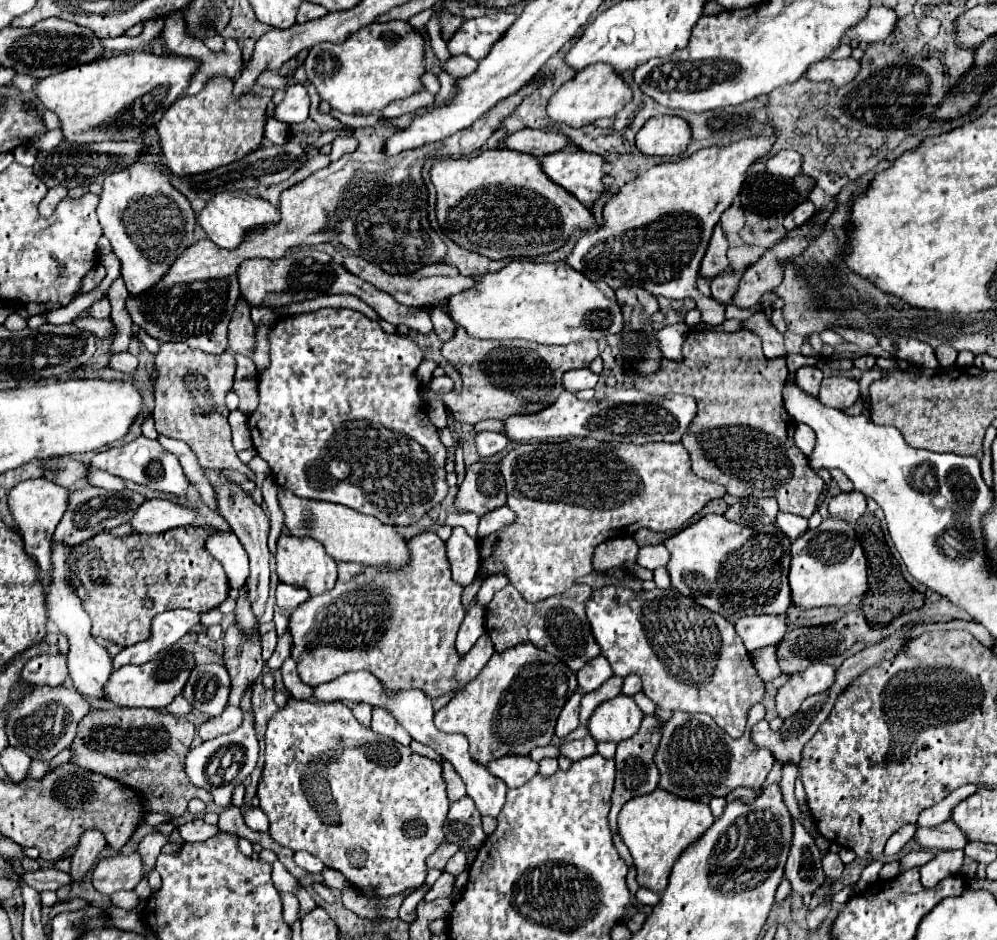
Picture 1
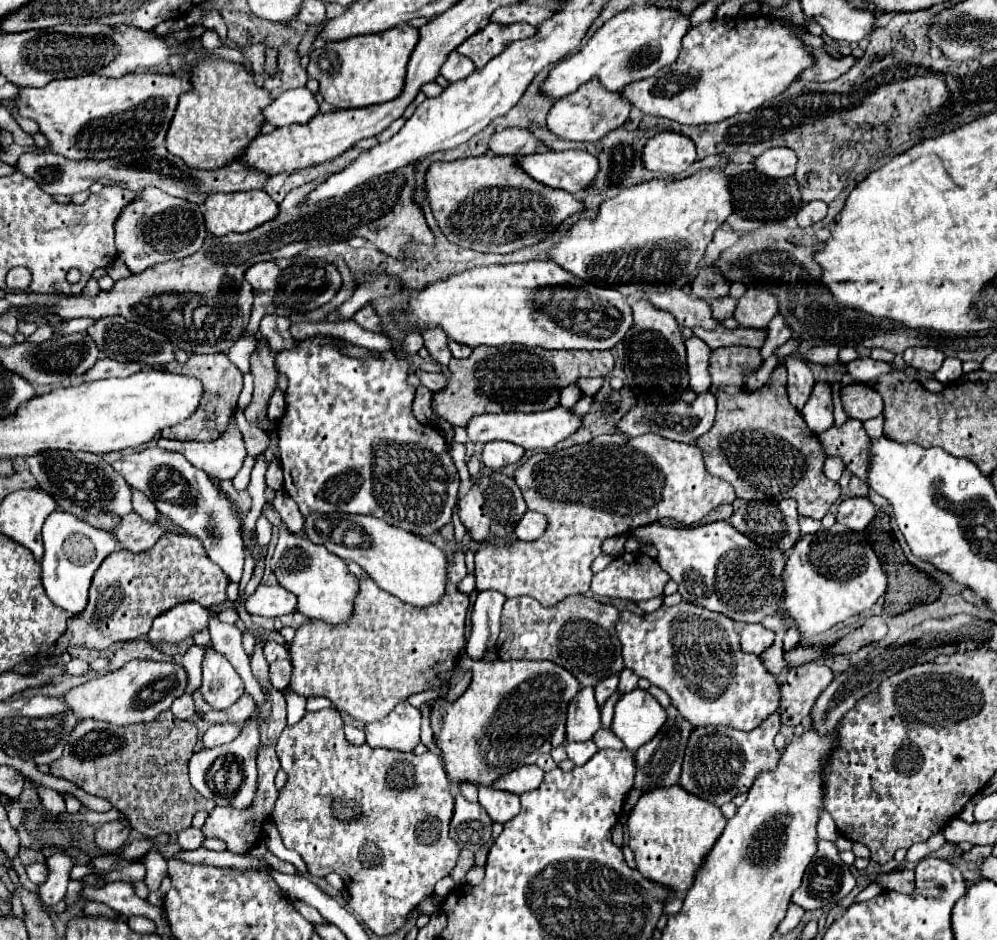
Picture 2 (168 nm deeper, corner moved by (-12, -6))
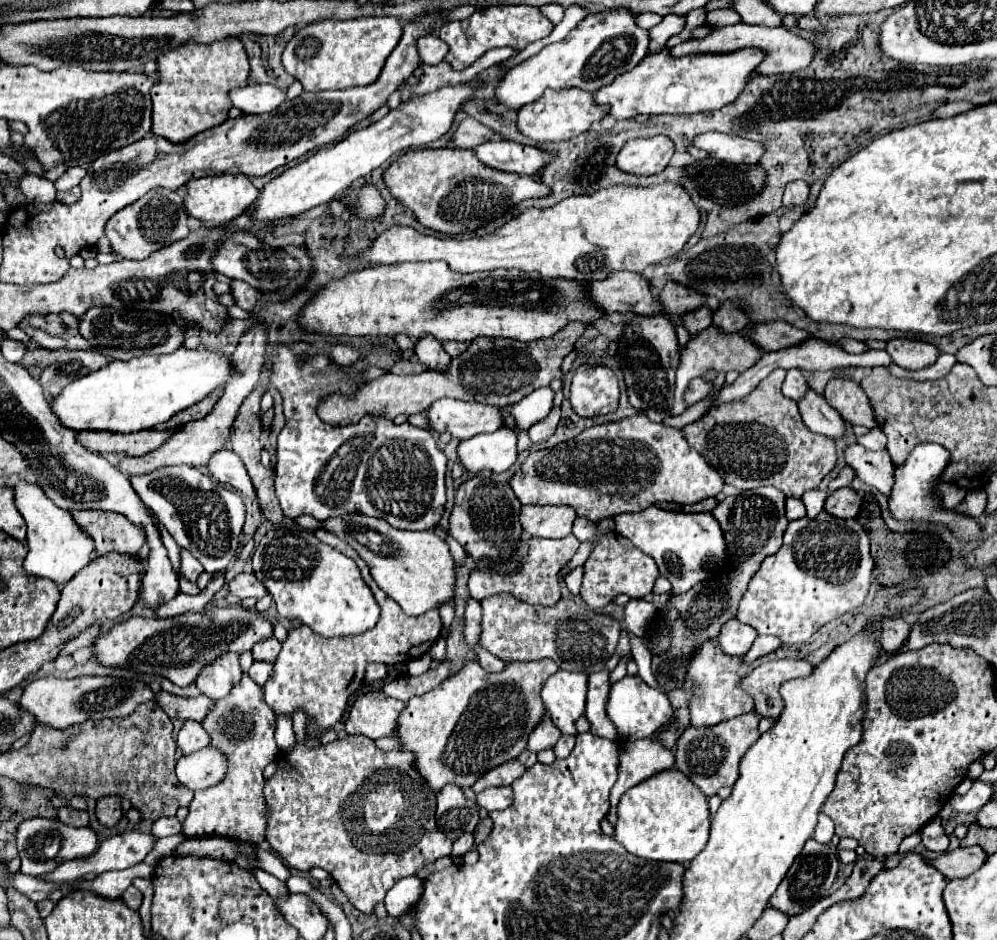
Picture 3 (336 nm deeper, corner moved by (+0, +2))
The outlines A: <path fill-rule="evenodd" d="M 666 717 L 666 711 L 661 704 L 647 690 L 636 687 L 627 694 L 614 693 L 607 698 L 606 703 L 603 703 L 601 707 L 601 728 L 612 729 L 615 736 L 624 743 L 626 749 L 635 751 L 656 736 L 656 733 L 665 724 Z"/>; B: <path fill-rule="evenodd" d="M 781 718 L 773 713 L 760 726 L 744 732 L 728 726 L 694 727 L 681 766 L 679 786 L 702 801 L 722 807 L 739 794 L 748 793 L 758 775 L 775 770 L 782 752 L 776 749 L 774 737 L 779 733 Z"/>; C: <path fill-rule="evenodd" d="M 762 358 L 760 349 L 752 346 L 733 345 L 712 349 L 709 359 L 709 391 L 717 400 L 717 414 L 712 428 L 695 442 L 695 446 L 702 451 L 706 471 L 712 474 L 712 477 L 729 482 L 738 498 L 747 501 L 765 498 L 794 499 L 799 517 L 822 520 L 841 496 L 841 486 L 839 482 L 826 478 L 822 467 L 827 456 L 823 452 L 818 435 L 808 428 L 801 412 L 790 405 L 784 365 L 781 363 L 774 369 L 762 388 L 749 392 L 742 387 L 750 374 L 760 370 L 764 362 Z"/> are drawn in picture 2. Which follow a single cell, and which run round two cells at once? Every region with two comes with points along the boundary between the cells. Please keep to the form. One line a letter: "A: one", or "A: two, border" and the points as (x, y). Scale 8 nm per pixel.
A: two, border (621, 695), (615, 701), (611, 728)
B: one
C: one

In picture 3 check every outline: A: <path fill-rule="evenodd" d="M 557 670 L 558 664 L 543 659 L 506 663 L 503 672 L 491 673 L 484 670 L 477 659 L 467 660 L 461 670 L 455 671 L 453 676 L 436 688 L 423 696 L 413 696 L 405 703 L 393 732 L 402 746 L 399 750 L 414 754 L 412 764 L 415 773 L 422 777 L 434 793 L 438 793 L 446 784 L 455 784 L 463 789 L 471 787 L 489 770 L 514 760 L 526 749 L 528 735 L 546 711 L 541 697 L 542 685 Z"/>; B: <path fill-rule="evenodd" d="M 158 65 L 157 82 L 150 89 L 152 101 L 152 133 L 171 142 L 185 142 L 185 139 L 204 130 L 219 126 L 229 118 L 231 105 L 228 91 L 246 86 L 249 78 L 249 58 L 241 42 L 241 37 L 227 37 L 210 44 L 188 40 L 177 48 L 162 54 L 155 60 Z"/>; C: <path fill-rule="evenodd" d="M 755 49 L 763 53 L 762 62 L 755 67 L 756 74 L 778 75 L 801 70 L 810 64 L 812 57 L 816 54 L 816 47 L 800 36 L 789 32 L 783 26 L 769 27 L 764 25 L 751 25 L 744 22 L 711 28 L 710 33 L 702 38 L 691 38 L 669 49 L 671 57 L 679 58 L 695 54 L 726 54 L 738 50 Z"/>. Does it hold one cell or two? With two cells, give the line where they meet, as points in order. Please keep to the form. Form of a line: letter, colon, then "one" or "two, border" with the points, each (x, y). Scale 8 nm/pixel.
A: one
B: one
C: one

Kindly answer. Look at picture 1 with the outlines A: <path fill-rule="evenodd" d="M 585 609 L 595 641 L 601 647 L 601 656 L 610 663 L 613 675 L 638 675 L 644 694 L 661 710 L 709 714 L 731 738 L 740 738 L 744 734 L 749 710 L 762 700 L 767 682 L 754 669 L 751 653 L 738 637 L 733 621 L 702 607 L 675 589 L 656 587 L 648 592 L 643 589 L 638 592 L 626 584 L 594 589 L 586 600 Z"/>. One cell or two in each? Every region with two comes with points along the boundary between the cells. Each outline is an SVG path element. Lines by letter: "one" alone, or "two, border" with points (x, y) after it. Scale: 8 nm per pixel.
A: one

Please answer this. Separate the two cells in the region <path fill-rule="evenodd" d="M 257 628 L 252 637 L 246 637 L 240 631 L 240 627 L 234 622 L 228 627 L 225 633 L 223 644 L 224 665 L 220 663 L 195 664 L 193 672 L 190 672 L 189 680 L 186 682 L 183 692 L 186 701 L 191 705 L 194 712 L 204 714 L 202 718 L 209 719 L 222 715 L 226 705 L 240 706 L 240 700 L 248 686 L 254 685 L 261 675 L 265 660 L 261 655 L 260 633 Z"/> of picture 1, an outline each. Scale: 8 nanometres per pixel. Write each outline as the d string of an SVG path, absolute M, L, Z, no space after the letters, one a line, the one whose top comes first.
M234 622L222 634L224 651L221 657L231 678L228 705L239 707L248 686L254 685L263 671L265 660L261 655L258 632L256 628L252 637L246 637Z
M220 663L195 664L190 672L183 692L186 701L194 712L204 714L202 718L209 719L222 715L231 689L231 678L227 668Z

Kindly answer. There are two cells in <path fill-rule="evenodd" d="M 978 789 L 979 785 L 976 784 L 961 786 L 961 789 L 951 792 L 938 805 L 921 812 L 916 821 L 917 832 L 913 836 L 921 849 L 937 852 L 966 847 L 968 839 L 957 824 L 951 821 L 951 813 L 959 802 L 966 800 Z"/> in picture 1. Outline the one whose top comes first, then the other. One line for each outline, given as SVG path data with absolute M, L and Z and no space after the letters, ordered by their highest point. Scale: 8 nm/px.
M973 784L961 786L961 789L951 792L951 795L944 798L938 805L934 805L931 808L922 811L916 821L916 827L930 828L947 822L948 819L951 819L952 809L954 809L959 802L966 800L968 796L971 796L971 794L978 791L978 789L979 785Z
M951 819L938 826L917 828L913 840L921 849L935 852L964 849L968 842L962 830Z

